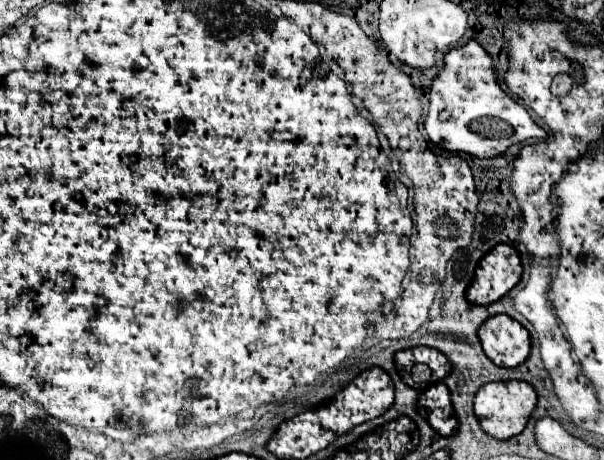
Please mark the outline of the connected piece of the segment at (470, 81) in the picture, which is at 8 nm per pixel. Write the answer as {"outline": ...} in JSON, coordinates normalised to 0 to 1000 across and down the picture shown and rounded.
{"outline":[[[786,87],[737,117],[737,148],[710,196],[704,283],[727,322],[773,330],[790,343],[823,343],[849,313],[899,300],[899,278],[882,265],[863,226],[829,196],[816,126]]]}

